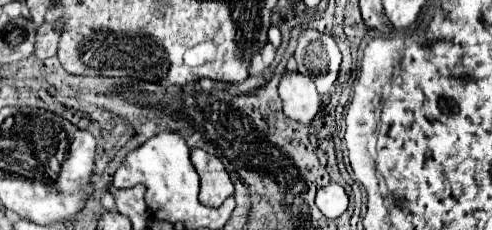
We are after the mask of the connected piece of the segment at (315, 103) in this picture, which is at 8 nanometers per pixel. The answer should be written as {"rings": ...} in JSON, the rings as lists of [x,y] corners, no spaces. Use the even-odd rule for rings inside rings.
{"rings":[[[285,72],[279,84],[279,96],[283,100],[283,112],[287,118],[311,124],[321,110],[321,96],[309,76],[299,72]]]}

